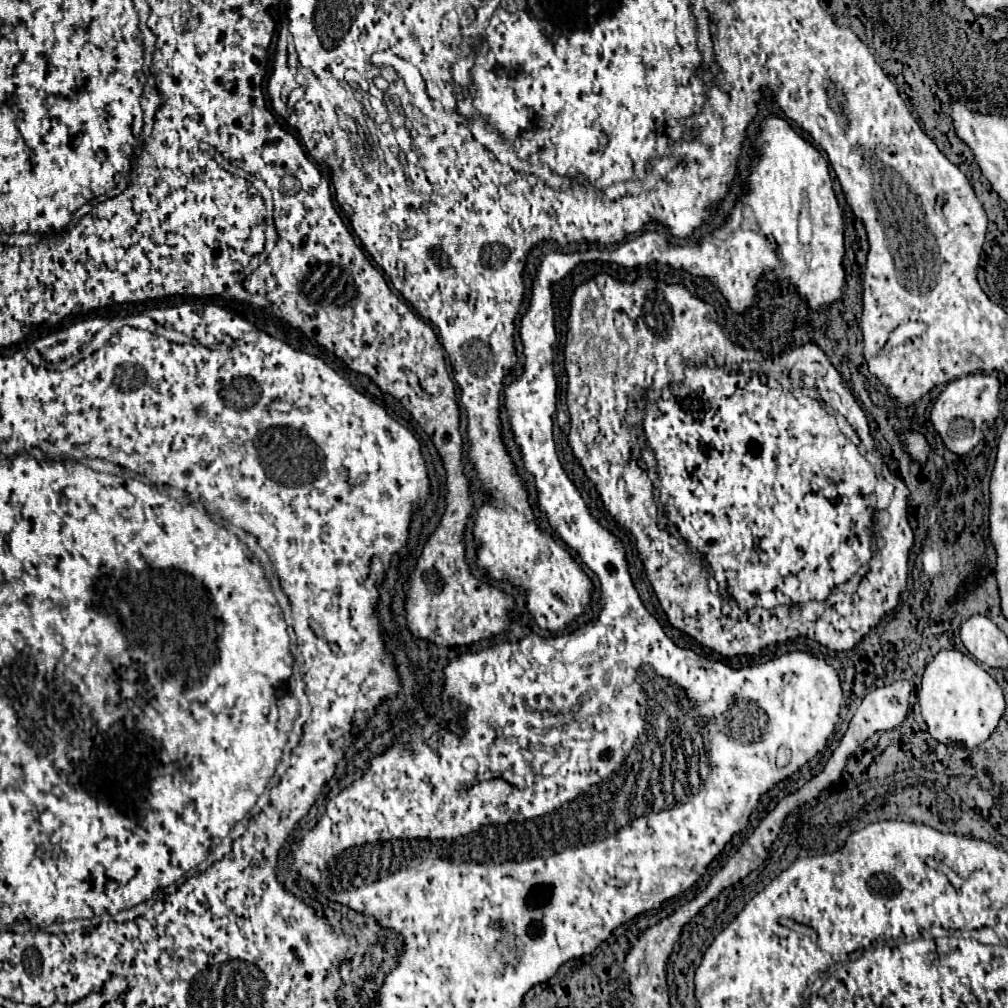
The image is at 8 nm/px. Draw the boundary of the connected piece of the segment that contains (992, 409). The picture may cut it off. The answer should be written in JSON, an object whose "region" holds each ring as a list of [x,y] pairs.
{"region":[[[972,373],[948,383],[948,387],[938,395],[932,407],[932,425],[940,433],[944,445],[956,453],[966,455],[970,453],[990,431],[998,413],[1000,413],[1000,379],[994,375]]]}

